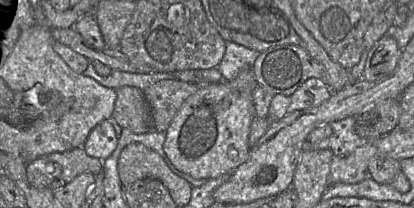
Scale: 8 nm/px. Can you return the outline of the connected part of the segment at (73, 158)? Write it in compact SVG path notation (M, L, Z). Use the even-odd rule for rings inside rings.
M74 148L66 152L55 152L43 156L55 164L54 180L49 186L56 191L70 183L83 173L98 175L103 170L103 162L86 154L83 148Z

